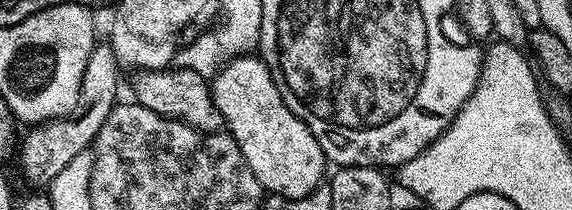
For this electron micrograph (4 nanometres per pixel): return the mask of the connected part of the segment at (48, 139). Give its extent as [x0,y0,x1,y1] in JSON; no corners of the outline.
[21,43,120,189]

